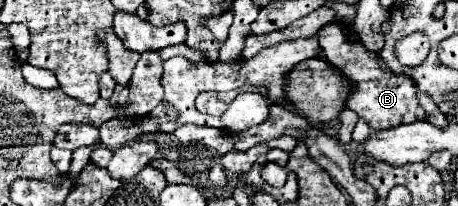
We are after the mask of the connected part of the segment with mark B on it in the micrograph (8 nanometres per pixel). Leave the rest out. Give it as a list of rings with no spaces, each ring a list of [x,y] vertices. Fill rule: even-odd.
[[[330,22],[328,26],[324,26],[318,34],[320,34],[320,46],[322,46],[324,58],[334,68],[338,68],[344,78],[352,82],[352,94],[346,100],[346,108],[354,110],[360,118],[370,122],[372,130],[386,130],[398,124],[426,120],[426,112],[416,98],[416,86],[406,74],[394,74],[394,72],[382,70],[380,56],[360,46],[360,42],[354,42],[354,40],[348,42],[336,22]]]

